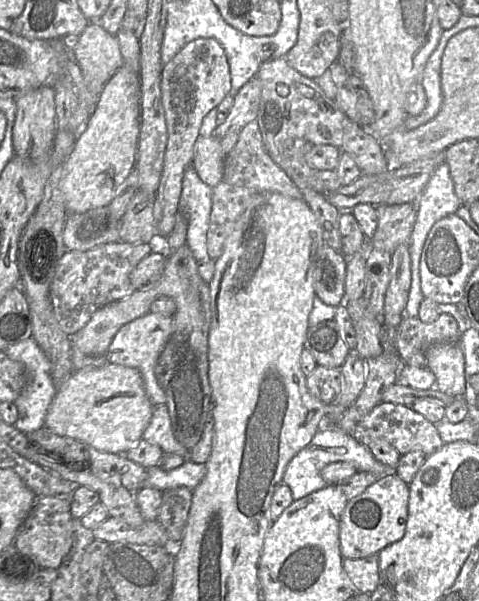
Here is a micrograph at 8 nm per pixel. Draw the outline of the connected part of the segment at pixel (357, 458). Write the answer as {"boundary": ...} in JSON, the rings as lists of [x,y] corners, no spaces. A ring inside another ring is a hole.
{"boundary":[[[328,428],[318,431],[310,443],[291,459],[285,469],[282,483],[291,489],[294,501],[299,500],[327,486],[321,471],[326,465],[336,462],[352,463],[358,472],[370,472],[378,478],[391,471],[375,459],[367,446],[356,441],[350,434],[339,428]]]}

